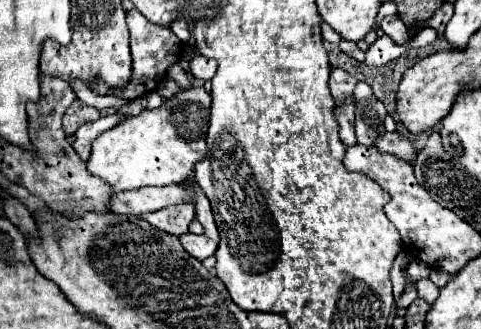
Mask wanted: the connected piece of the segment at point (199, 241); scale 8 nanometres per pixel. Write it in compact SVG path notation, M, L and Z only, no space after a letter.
M185 233L179 237L181 245L187 249L189 255L193 255L195 259L203 261L207 257L211 257L215 251L217 251L217 243L211 241L209 237L205 235L193 235L193 233Z

